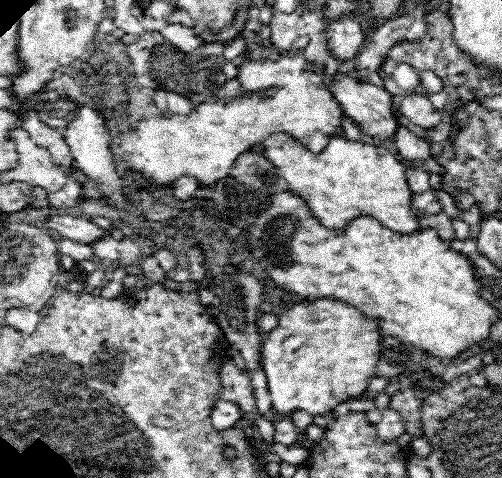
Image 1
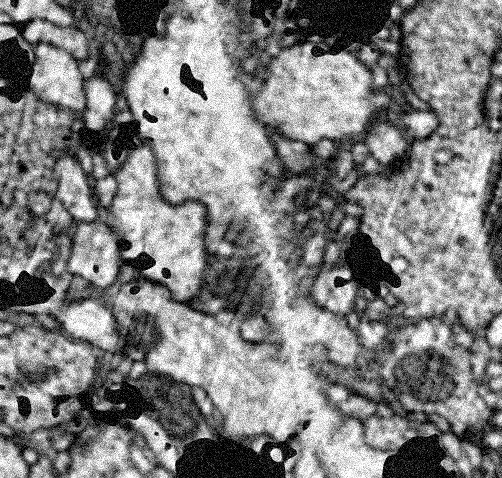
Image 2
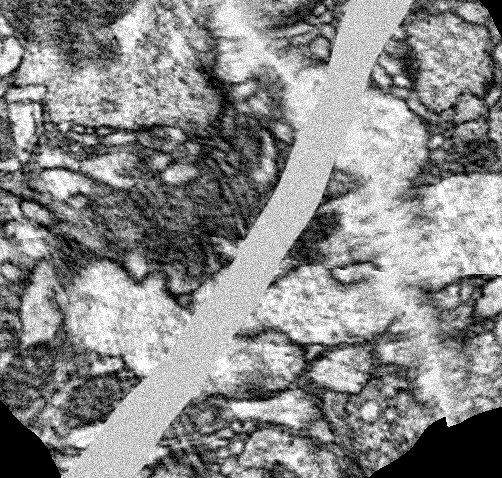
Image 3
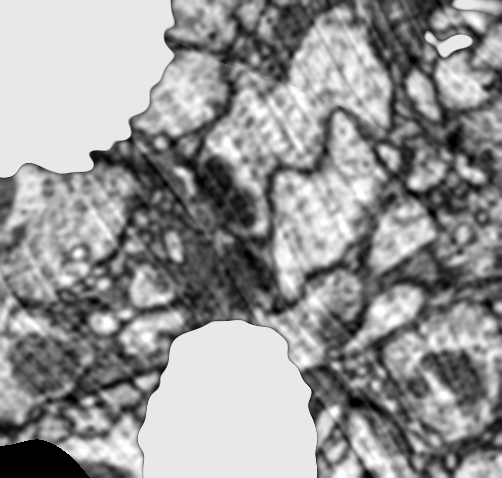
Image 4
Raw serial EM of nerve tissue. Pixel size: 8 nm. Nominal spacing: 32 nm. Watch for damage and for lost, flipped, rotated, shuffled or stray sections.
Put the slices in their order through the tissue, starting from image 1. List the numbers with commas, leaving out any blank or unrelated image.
1, 3, 4, 2

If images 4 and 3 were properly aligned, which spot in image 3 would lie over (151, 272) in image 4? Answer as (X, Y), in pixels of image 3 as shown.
(132, 160)

